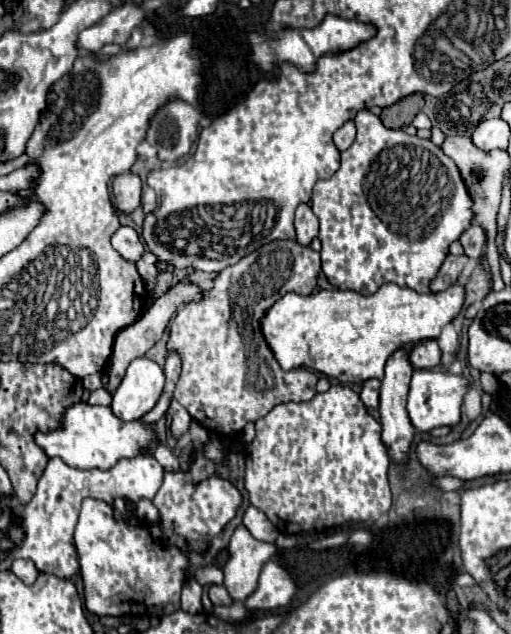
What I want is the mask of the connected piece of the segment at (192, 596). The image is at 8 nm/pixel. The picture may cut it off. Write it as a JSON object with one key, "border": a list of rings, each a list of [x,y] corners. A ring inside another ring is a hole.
{"border":[[[189,579],[185,585],[183,585],[183,593],[181,593],[181,609],[195,615],[195,613],[201,613],[203,611],[203,603],[201,603],[201,597],[203,597],[203,587],[195,581],[195,579]]]}

